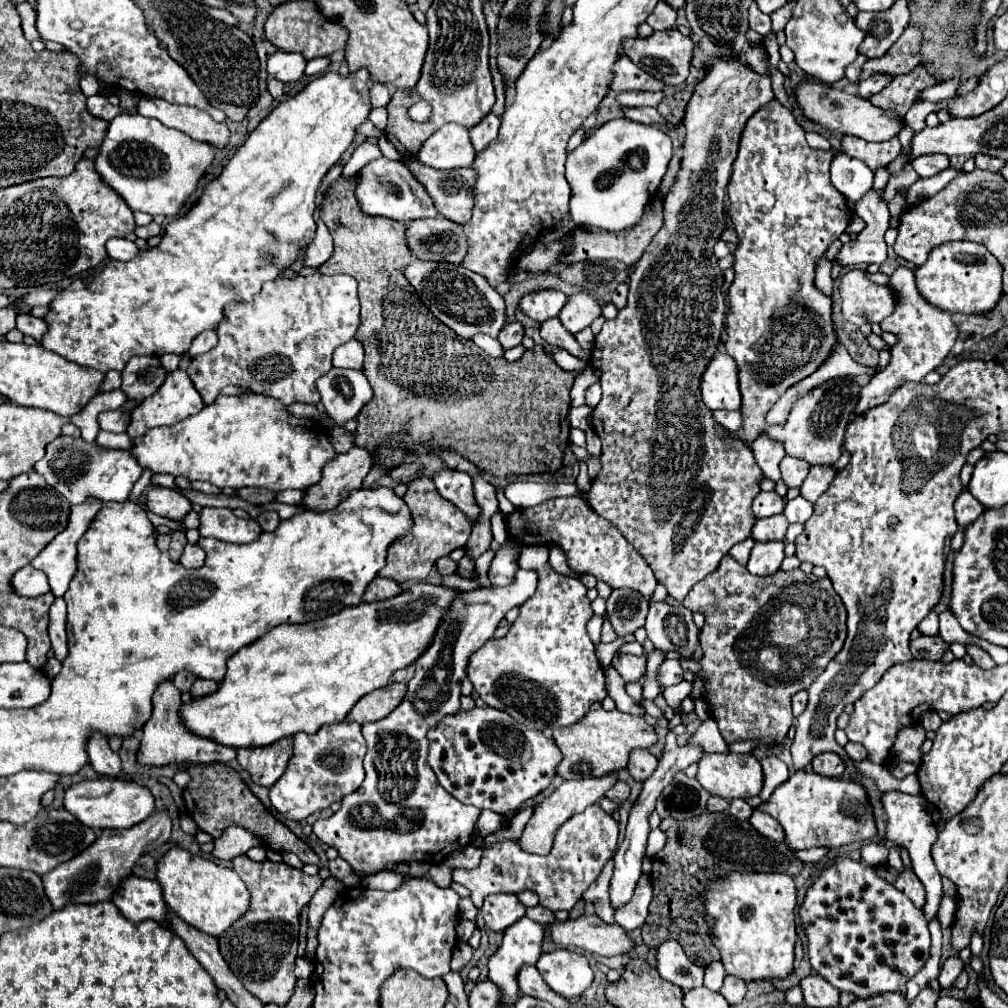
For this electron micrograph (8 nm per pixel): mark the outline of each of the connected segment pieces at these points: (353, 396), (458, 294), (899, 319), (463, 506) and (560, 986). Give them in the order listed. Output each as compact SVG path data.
M333 368L317 380L317 390L325 412L339 426L353 420L373 398L373 390L361 370Z
M413 260L409 266L405 266L403 276L409 280L409 284L419 294L421 302L451 330L455 330L463 338L471 338L477 332L485 332L489 336L497 336L501 328L505 326L505 302L503 296L489 286L489 282L455 264L429 264L421 260Z
M903 266L897 268L891 274L887 286L893 290L899 304L895 304L893 314L881 322L881 328L895 334L897 344L891 346L891 360L885 366L885 370L881 368L875 376L871 376L869 384L863 386L861 394L859 394L857 414L865 412L869 408L875 408L879 404L885 404L889 400L889 394L893 394L897 386L901 386L905 382L921 382L929 372L933 372L943 362L943 358L953 348L953 344L957 340L957 332L959 332L949 312L933 308L929 302L925 302L919 296L917 288L915 288L915 276L909 268L903 268Z
M439 470L433 474L435 486L439 490L439 494L453 502L459 510L463 510L467 514L467 518L471 522L475 522L475 518L481 514L479 506L475 504L473 498L473 480L467 472L459 472L459 470Z
M565 948L541 954L535 966L549 988L569 1000L579 998L593 982L589 960L583 954Z

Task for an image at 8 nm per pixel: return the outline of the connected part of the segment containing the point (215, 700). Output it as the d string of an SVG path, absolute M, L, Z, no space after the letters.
M419 582L389 600L361 602L313 624L281 624L229 658L225 680L215 694L181 708L185 726L231 748L253 748L297 732L315 734L323 724L343 722L359 698L387 686L395 670L413 664L429 648L429 640L433 640L433 632L437 632L437 624L441 624L441 616L445 616L453 596L457 596L453 588Z

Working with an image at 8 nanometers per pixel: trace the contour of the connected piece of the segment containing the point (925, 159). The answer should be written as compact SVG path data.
M925 154L925 156L919 156L913 160L913 168L917 170L917 174L921 178L935 176L937 172L941 172L949 166L951 166L951 162L949 162L949 156L945 156L945 154Z

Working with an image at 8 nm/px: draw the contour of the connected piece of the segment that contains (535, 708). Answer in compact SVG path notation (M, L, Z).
M523 546L519 556L519 568L535 570L539 576L537 592L521 606L517 620L511 624L511 630L501 640L489 640L479 648L467 668L467 676L473 682L475 692L485 700L487 706L511 714L519 722L531 720L531 728L559 728L579 722L591 706L603 702L607 696L605 690L605 672L595 656L595 646L587 634L587 622L593 616L591 600L587 598L587 588L575 576L563 576L555 572L549 564L547 546Z

